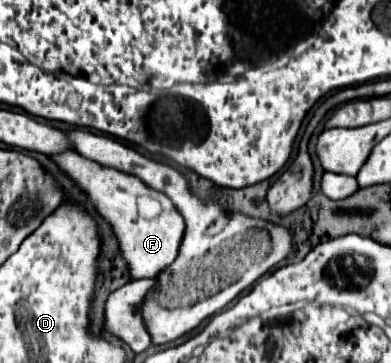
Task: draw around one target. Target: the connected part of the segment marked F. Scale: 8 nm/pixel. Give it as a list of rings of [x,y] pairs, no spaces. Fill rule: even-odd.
[[[65,150],[57,156],[51,156],[51,160],[89,196],[89,200],[93,202],[101,218],[105,218],[111,224],[119,240],[119,250],[129,268],[131,280],[133,278],[155,278],[163,268],[167,268],[177,258],[177,250],[183,238],[185,224],[183,224],[181,214],[177,212],[177,208],[171,204],[171,200],[165,194],[151,190],[135,176],[123,174],[113,168],[101,168],[101,164],[95,164],[93,160],[87,160],[73,150]],[[143,194],[157,198],[163,204],[163,212],[153,220],[145,220],[137,214],[137,198]]]

